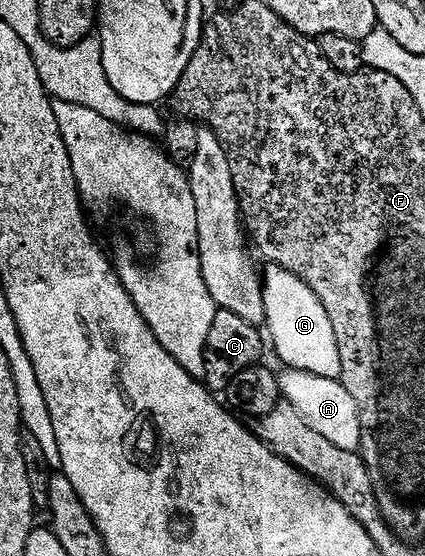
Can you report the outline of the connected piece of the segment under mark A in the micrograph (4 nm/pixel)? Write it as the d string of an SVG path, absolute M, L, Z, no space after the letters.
M288 369L280 375L280 390L283 398L290 405L294 405L298 413L302 413L310 429L322 433L322 437L326 437L326 441L330 441L333 445L338 445L338 449L359 452L362 425L358 405L354 405L354 397L346 393L339 379L327 379L314 373Z

